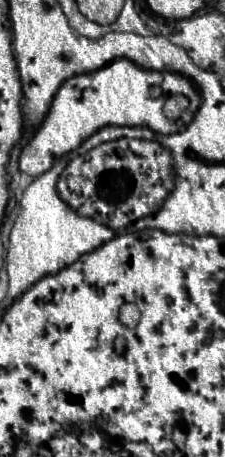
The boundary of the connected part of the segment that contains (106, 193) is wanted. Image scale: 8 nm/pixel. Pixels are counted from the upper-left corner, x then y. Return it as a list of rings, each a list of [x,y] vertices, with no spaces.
[[[121,138],[95,146],[73,158],[57,180],[59,198],[65,200],[79,216],[95,218],[121,230],[133,220],[159,210],[173,184],[173,156],[155,140]]]

